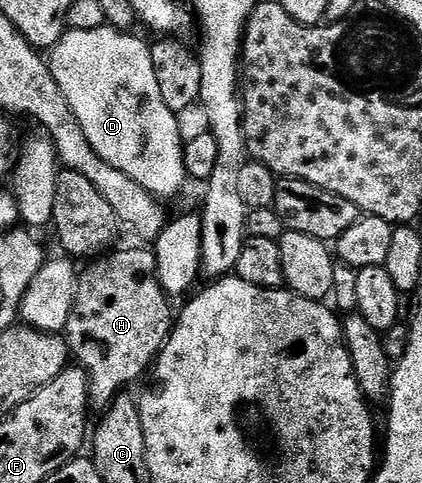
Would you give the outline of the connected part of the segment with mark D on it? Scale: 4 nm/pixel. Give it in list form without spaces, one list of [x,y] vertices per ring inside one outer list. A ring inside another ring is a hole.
[[[107,24],[102,28],[90,28],[90,32],[68,30],[51,47],[47,64],[54,80],[58,80],[58,88],[62,88],[62,96],[66,96],[86,140],[90,140],[92,151],[106,164],[118,168],[118,172],[126,172],[130,180],[142,184],[157,198],[169,200],[183,188],[188,178],[188,170],[184,167],[186,138],[180,135],[181,119],[173,110],[166,108],[166,100],[162,100],[158,76],[154,76],[151,45],[134,35]]]

